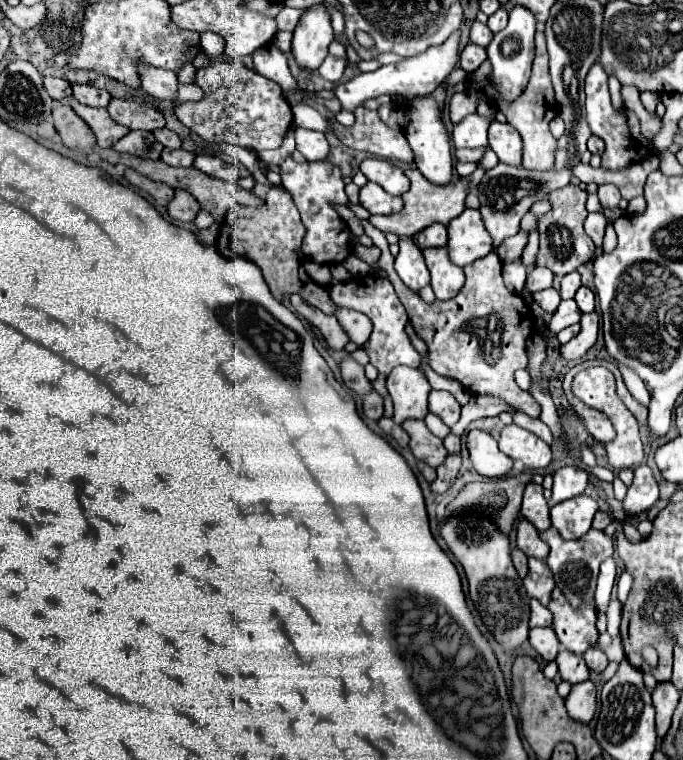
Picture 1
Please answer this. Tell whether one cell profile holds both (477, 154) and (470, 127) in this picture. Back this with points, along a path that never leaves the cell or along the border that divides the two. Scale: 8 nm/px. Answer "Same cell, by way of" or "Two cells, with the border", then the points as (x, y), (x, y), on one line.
Two cells, with the border (453, 149), (460, 150), (487, 147)

